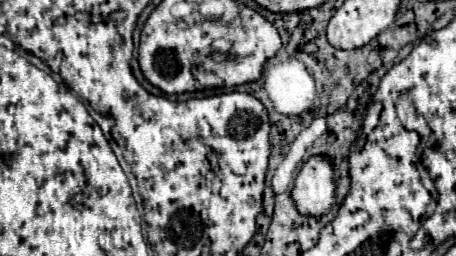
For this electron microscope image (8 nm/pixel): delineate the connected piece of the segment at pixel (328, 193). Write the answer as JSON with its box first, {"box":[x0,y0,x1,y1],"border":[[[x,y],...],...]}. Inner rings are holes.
{"box":[290,156,336,216],"border":[[[330,156],[308,158],[294,182],[290,198],[296,210],[304,216],[322,216],[336,202],[334,164]]]}

